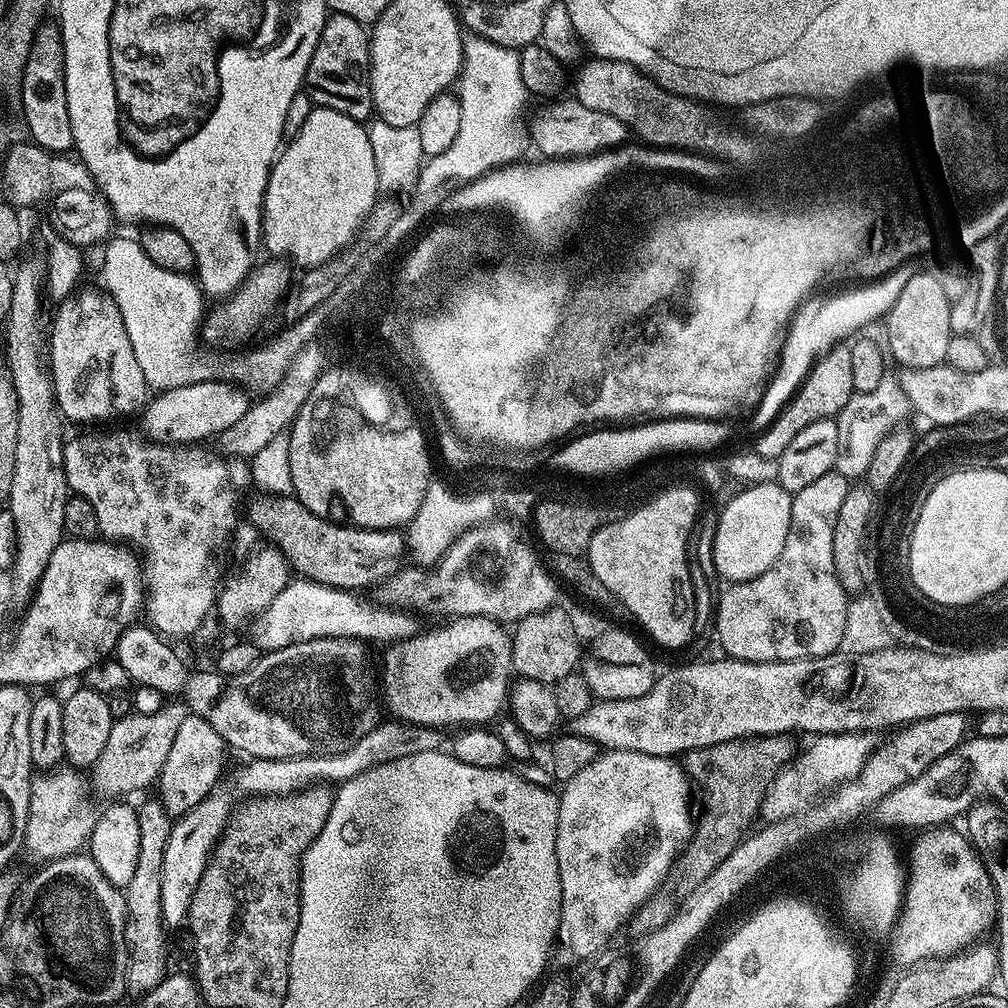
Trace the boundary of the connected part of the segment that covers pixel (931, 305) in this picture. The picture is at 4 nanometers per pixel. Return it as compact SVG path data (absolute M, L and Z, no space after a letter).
M922 270L911 278L886 315L888 322L886 348L891 359L893 356L904 368L933 368L944 364L947 346L950 345L954 335L950 326L951 309L952 301L946 298L946 293L942 290L939 275L931 276L928 270Z

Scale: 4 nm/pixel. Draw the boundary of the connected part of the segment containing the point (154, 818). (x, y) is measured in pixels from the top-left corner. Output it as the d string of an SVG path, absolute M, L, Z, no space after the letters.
M152 798L137 805L139 848L137 869L127 887L124 889L127 902L128 918L124 941L128 950L128 970L126 990L135 996L141 996L154 989L164 979L166 968L166 950L164 932L166 925L161 910L162 862L165 861L166 842L169 841L173 819L164 805Z

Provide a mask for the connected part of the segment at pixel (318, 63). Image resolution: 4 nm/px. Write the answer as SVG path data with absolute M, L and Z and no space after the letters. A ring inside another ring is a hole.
M346 14L329 15L318 38L318 46L314 46L302 88L312 99L313 105L338 110L338 114L346 114L361 122L367 121L374 112L369 29Z

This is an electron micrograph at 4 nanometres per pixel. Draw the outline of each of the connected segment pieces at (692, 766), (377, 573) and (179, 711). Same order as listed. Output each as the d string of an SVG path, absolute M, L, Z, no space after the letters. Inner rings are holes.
M745 738L731 740L725 744L715 744L709 748L695 748L692 752L683 753L682 767L695 783L697 780L698 783L704 784L700 786L702 786L702 791L711 797L711 811L707 822L700 819L695 821L694 831L688 843L680 849L680 855L673 860L670 870L664 876L664 881L657 886L652 894L656 900L650 898L652 904L646 901L648 908L644 905L641 906L644 912L638 909L640 916L635 913L631 916L636 919L636 938L648 937L654 930L666 926L666 922L670 922L670 918L674 918L674 914L678 914L684 907L686 898L690 898L690 894L694 894L694 890L698 890L698 886L702 886L702 882L706 882L706 878L710 878L710 874L714 874L714 870L718 870L718 866L722 866L724 859L740 845L742 833L745 831L743 828L751 822L754 816L757 817L764 793L777 773L778 765L785 759L785 757L783 758L784 742L780 738L764 743L756 738Z
M264 498L261 504L256 504L252 508L252 520L256 523L256 528L264 536L269 536L269 541L272 541L280 550L284 553L284 556L287 557L289 565L293 569L296 568L301 577L306 580L313 580L319 584L325 584L326 586L334 586L335 588L346 588L349 590L368 590L371 586L378 586L386 578L390 578L395 575L396 572L400 571L402 565L405 563L404 552L406 556L406 540L399 531L396 530L381 530L379 528L357 528L355 526L349 526L347 523L344 524L331 524L331 519L325 518L323 516L315 516L310 510L306 510L306 506L300 504L299 499L292 498L292 500L266 500L270 498Z
M170 700L159 708L157 714L130 713L115 719L106 746L103 747L98 762L92 767L95 787L103 790L107 797L124 798L127 797L124 796L126 794L138 792L150 784L155 785L170 752L171 743L187 715L188 708L183 701Z

